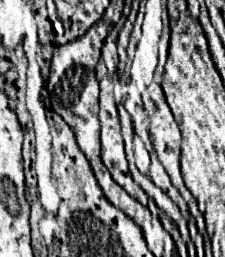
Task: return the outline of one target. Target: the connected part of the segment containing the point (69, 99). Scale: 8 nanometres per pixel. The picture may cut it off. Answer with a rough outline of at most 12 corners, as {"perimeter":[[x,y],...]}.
{"perimeter":[[106,17],[54,51],[52,109],[74,129],[106,199],[138,223],[138,201],[100,159],[94,67]]}

